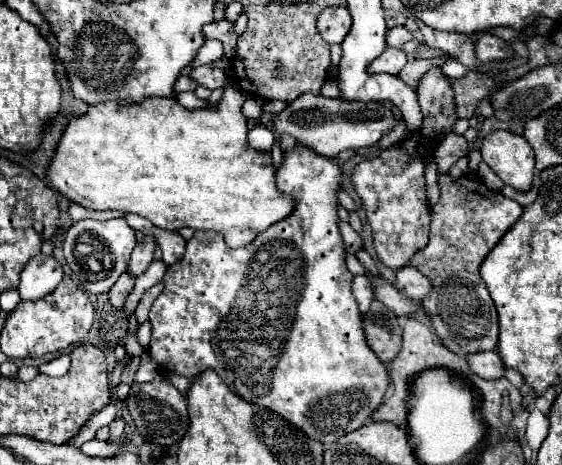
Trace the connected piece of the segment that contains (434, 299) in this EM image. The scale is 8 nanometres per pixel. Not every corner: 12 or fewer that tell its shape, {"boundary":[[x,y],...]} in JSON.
{"boundary":[[439,175],[429,245],[411,265],[441,343],[465,357],[497,347],[479,265],[523,215]]}

